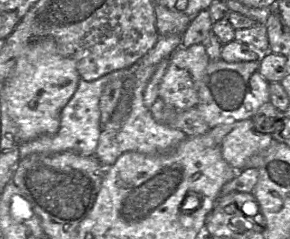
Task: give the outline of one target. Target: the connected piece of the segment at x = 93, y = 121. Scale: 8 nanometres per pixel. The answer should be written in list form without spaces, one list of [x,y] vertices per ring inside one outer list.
[[[135,62],[128,68],[112,71],[96,80],[86,81],[80,79],[75,93],[61,111],[59,130],[54,134],[43,134],[34,140],[22,143],[19,148],[20,158],[30,154],[51,155],[67,151],[75,152],[83,156],[94,155],[101,132],[99,108],[103,90],[115,80],[121,80],[123,83],[126,82],[126,79],[133,79],[137,71],[138,63]]]

